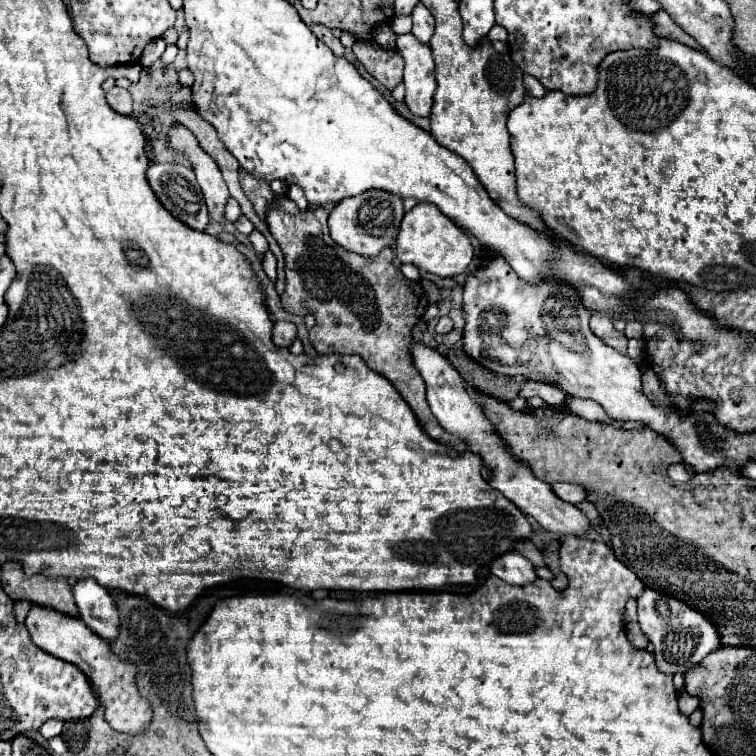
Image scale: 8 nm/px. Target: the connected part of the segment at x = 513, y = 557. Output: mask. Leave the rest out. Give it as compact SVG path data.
M509 552L509 554L503 554L501 558L493 560L491 572L497 578L505 580L507 584L515 584L515 586L525 586L529 582L539 580L535 566L519 552Z

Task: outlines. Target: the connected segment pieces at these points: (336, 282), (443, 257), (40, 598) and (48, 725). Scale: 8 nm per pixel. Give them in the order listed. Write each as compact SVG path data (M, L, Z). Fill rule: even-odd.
M289 198L275 202L267 212L269 232L285 254L283 308L299 316L313 314L317 326L311 328L309 340L319 354L359 354L371 370L393 382L433 440L464 452L467 445L463 440L441 430L429 408L419 408L425 390L407 346L403 344L403 326L407 326L405 318L421 318L427 308L427 296L421 284L407 280L403 272L397 270L391 248L385 248L379 256L365 258L337 246L329 236L327 216L327 208L301 212ZM387 318L391 318L389 324Z
M417 204L411 212L405 212L395 240L395 252L403 264L413 264L419 270L443 278L465 274L473 260L473 246L467 234L433 204Z
M19 562L1 564L1 588L13 600L29 600L39 606L49 606L69 616L77 616L77 606L71 586L65 578L43 578L43 574L27 576Z
M47 720L43 726L41 726L41 734L45 738L53 738L53 736L59 736L61 734L61 728L63 728L63 722L61 720Z

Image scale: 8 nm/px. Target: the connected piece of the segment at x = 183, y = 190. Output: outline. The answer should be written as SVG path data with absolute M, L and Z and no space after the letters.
M151 164L147 170L147 180L159 202L175 218L195 230L205 230L209 212L205 208L205 196L201 194L191 168Z

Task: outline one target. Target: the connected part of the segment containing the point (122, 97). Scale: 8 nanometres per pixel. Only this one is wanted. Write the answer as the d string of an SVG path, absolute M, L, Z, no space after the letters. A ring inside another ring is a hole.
M115 86L113 90L107 92L107 102L109 102L109 106L111 106L115 112L125 114L125 116L131 116L133 98L131 98L131 92L129 92L129 90Z

